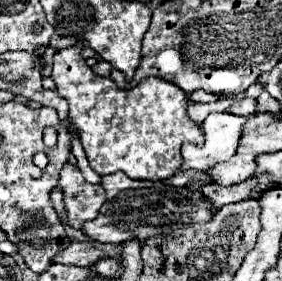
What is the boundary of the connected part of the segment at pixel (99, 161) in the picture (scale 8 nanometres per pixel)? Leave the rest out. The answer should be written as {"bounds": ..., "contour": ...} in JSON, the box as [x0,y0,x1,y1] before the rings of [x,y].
{"bounds":[52,46,204,180],"contour":[[[72,46],[54,54],[52,80],[56,82],[56,92],[68,100],[70,120],[80,134],[80,142],[86,150],[92,170],[96,170],[100,176],[120,170],[136,180],[166,180],[174,176],[174,172],[182,166],[182,144],[192,142],[196,146],[202,146],[204,142],[200,126],[190,122],[186,114],[188,96],[178,86],[162,78],[146,78],[138,86],[128,90],[116,88],[110,78],[102,78],[90,70],[90,66],[80,56],[80,46]]]}

